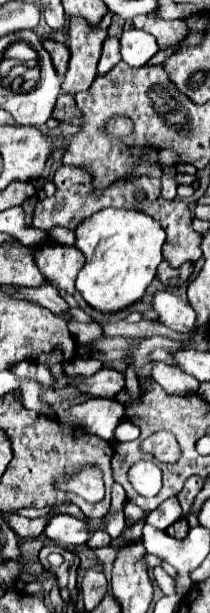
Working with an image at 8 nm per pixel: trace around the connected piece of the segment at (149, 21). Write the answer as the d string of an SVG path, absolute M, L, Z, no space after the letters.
M137 16L133 18L137 30L145 30L155 36L161 50L179 44L187 36L185 20L163 20L159 16Z

